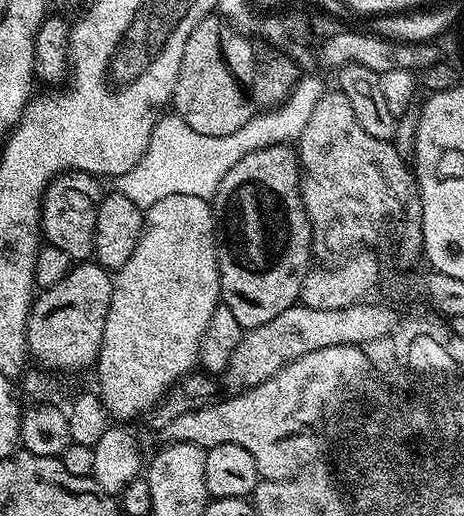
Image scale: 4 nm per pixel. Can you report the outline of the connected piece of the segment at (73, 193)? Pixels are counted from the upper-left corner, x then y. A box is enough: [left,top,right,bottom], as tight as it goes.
[40,170,103,264]

